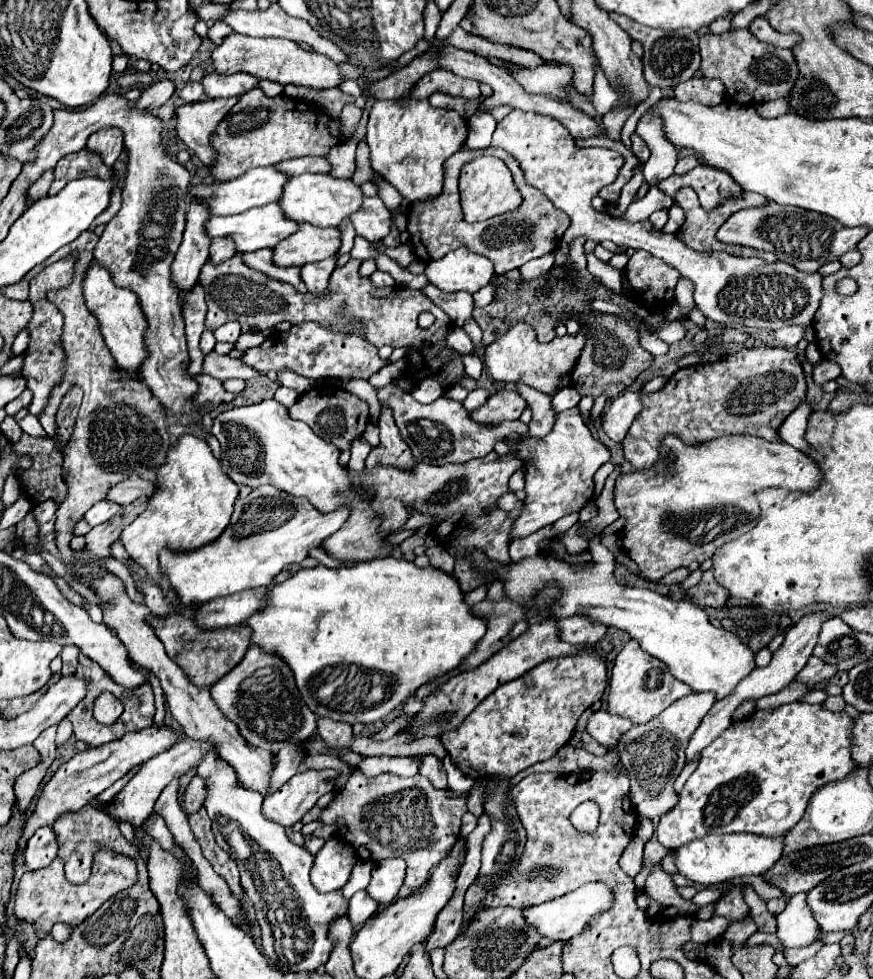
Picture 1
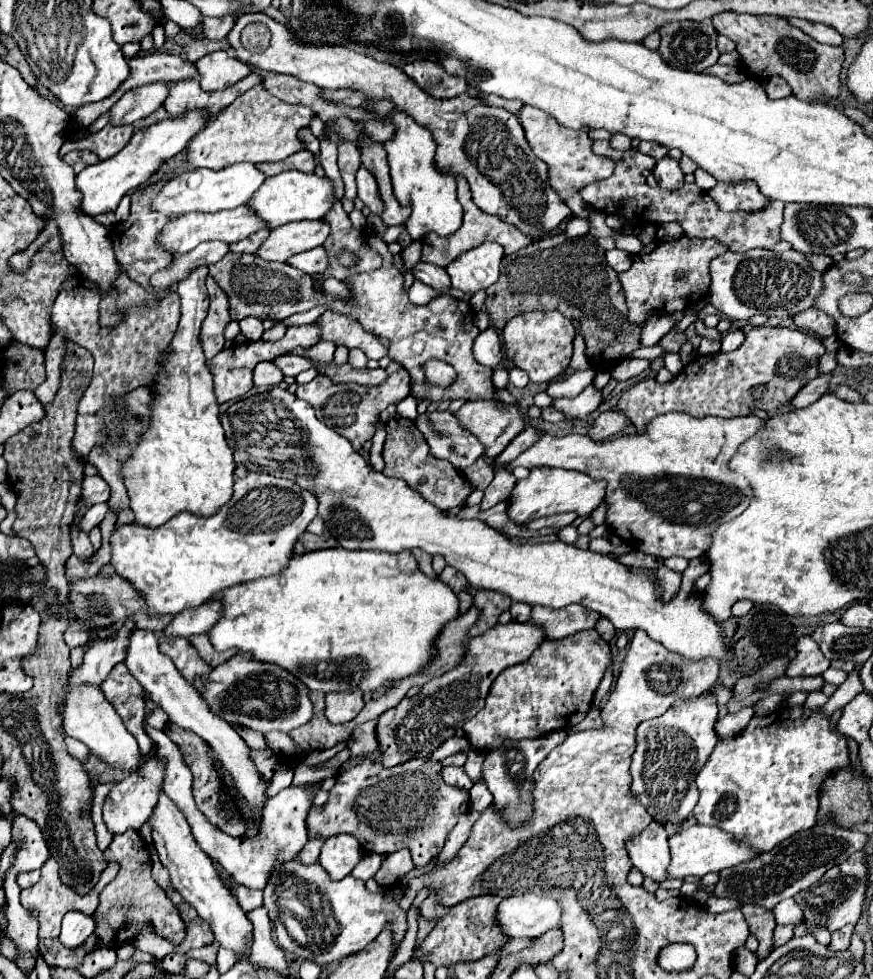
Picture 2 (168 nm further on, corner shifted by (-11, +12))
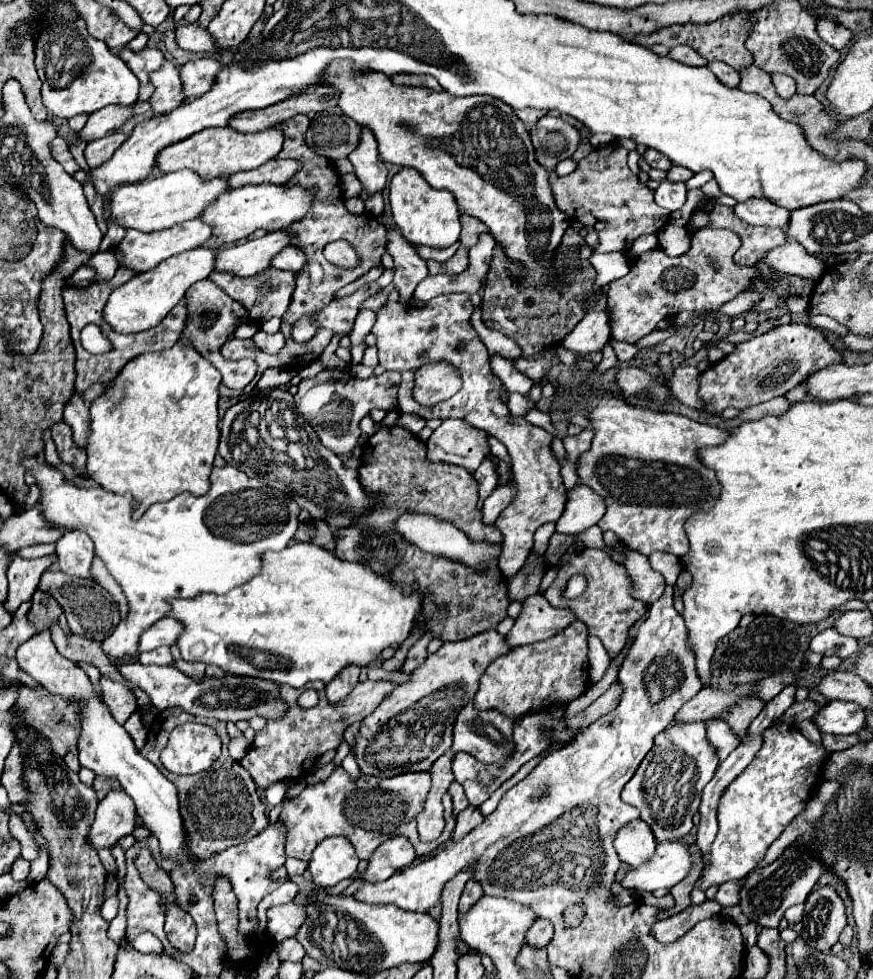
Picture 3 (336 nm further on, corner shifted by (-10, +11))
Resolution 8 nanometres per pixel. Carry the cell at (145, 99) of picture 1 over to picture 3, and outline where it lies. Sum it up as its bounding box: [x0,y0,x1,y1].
[79,106,133,142]

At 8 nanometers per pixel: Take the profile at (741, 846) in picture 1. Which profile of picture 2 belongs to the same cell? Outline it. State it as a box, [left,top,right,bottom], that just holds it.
[668,825,758,879]

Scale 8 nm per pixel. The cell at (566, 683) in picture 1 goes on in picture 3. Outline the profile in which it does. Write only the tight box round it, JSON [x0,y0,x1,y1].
[475,620,589,720]

